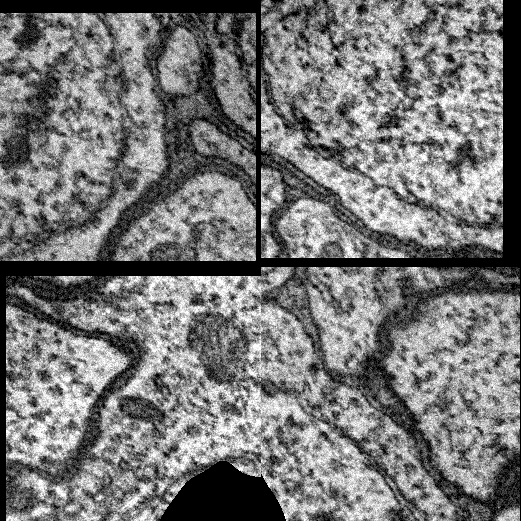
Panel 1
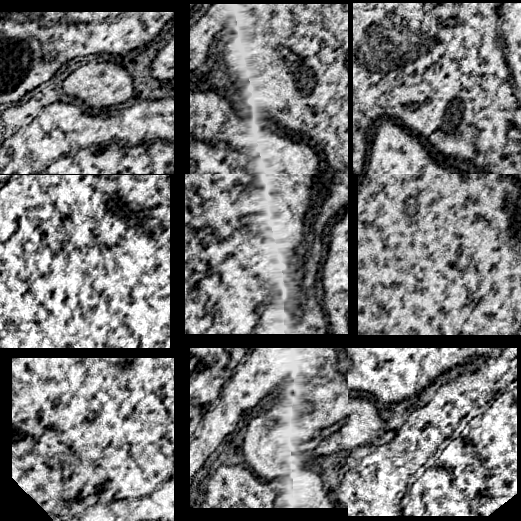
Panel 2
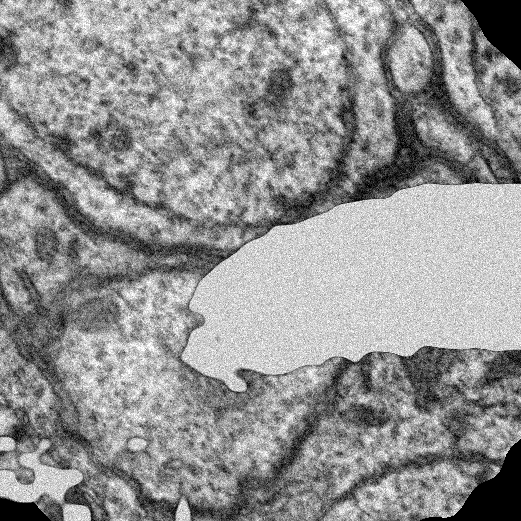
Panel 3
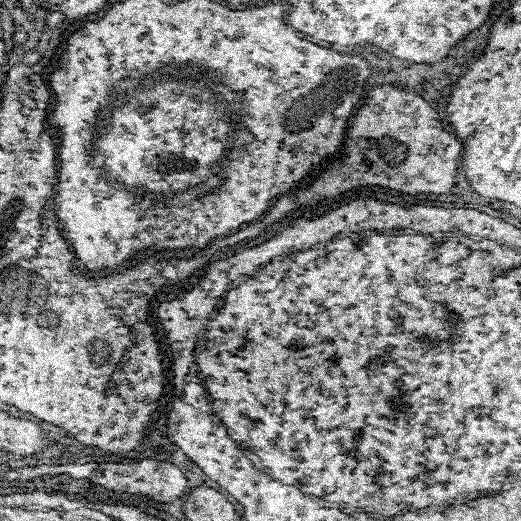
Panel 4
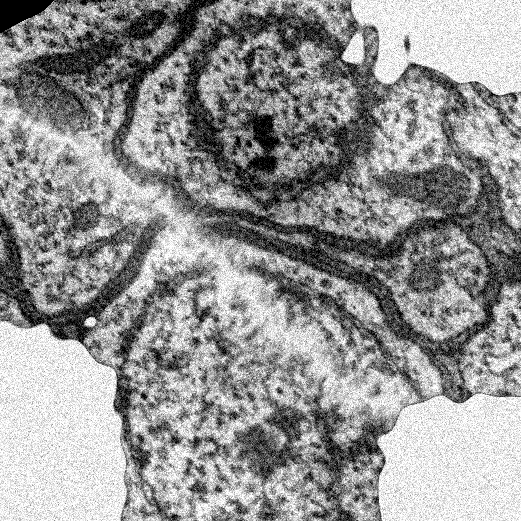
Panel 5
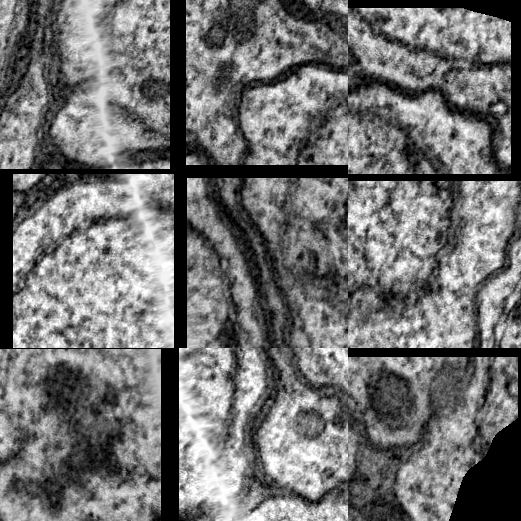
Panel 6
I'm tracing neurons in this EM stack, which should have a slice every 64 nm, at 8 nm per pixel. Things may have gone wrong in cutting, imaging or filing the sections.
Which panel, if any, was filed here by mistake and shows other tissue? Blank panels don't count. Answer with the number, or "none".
none

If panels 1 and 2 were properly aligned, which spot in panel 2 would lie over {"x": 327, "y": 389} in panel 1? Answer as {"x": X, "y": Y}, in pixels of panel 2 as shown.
{"x": 410, "y": 443}

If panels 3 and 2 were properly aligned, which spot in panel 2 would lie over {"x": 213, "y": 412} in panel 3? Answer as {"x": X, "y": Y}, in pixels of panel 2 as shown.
{"x": 458, "y": 240}

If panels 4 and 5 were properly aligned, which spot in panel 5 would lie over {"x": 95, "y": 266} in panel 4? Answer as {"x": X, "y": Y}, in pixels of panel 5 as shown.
{"x": 133, "y": 144}

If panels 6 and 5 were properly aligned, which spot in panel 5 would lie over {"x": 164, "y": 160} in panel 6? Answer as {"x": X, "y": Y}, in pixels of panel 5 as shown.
{"x": 147, "y": 249}

